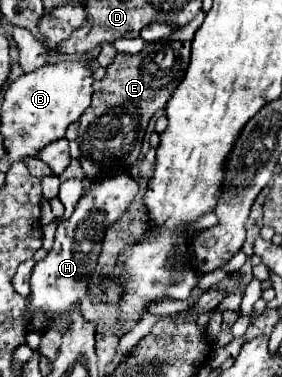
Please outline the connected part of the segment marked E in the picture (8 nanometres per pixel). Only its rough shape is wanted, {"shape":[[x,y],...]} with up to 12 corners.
{"shape":[[189,42],[117,54],[79,120],[89,178],[129,172]]}

